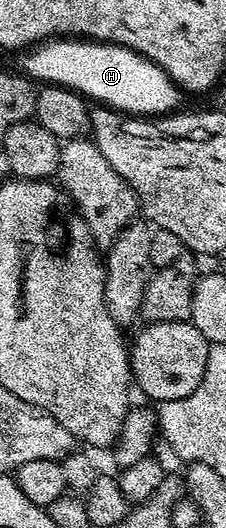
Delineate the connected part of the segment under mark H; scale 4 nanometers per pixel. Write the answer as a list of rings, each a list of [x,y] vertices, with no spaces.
[[[63,38],[60,40],[51,40],[39,47],[36,47],[23,62],[24,73],[34,81],[48,84],[51,86],[64,87],[70,91],[75,91],[84,97],[89,95],[97,99],[98,103],[107,105],[115,110],[125,114],[135,116],[155,116],[158,114],[167,114],[174,111],[181,95],[178,85],[174,83],[168,74],[153,64],[144,56],[131,51],[121,45],[110,45],[98,41],[90,40],[72,40]]]

